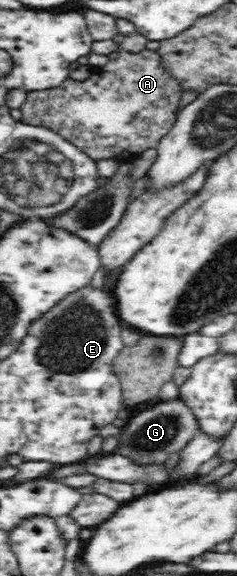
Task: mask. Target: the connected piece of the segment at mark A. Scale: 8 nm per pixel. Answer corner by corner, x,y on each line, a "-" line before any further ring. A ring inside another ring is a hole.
122,49
117,59
109,60
102,67
101,73
99,68
91,67
91,76
83,81
74,82
69,78
59,87
29,92
28,103
21,108
23,109
22,117
25,123
46,127
57,135
65,137
69,143
79,147
93,161
130,159
145,153
147,149
159,147
161,139
171,131
171,127
178,119
179,109
183,103
183,93
186,90
181,80
173,75
173,70
167,66
159,50
148,49
133,53
-
83,117
89,117
89,123
85,123

